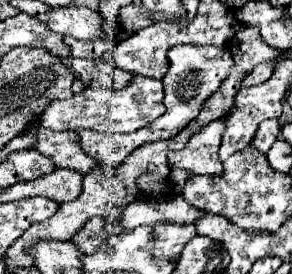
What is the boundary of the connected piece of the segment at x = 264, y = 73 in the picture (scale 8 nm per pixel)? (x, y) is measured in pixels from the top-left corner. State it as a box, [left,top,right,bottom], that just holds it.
[242,62,276,86]

